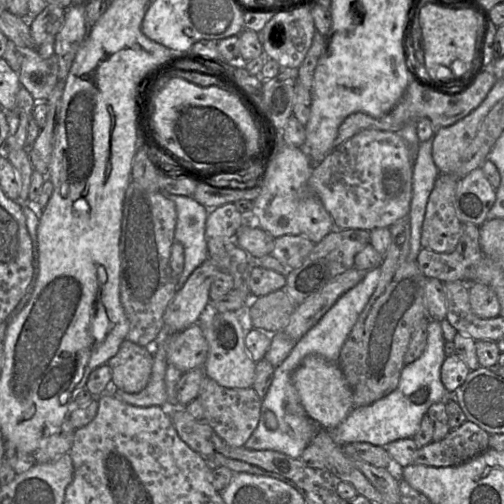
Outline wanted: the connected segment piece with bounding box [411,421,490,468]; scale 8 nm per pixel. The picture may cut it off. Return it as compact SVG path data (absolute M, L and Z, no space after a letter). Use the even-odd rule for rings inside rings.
M465 421L442 440L419 448L411 464L436 468L461 465L489 448L489 436L478 425Z

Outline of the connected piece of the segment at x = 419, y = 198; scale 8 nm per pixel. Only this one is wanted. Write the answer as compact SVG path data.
M432 139L420 142L413 166L412 199L409 211L409 259L415 261L422 249L421 229L429 195L439 171L432 158Z

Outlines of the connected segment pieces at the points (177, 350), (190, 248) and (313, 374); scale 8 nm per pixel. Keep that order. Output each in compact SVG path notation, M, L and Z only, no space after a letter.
M197 323L168 339L167 364L172 364L183 373L203 367L207 354L208 344Z
M162 191L161 194L175 203L177 222L175 242L184 248L184 267L179 276L176 292L182 288L191 273L208 259L205 223L207 209L192 197L178 196Z
M317 355L305 357L292 375L306 414L323 429L338 427L354 408L351 389L338 365Z

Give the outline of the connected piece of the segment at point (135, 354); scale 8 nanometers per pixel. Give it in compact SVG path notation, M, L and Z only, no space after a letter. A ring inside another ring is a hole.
M125 339L107 365L111 369L114 390L134 394L142 391L149 382L153 355L146 347Z

